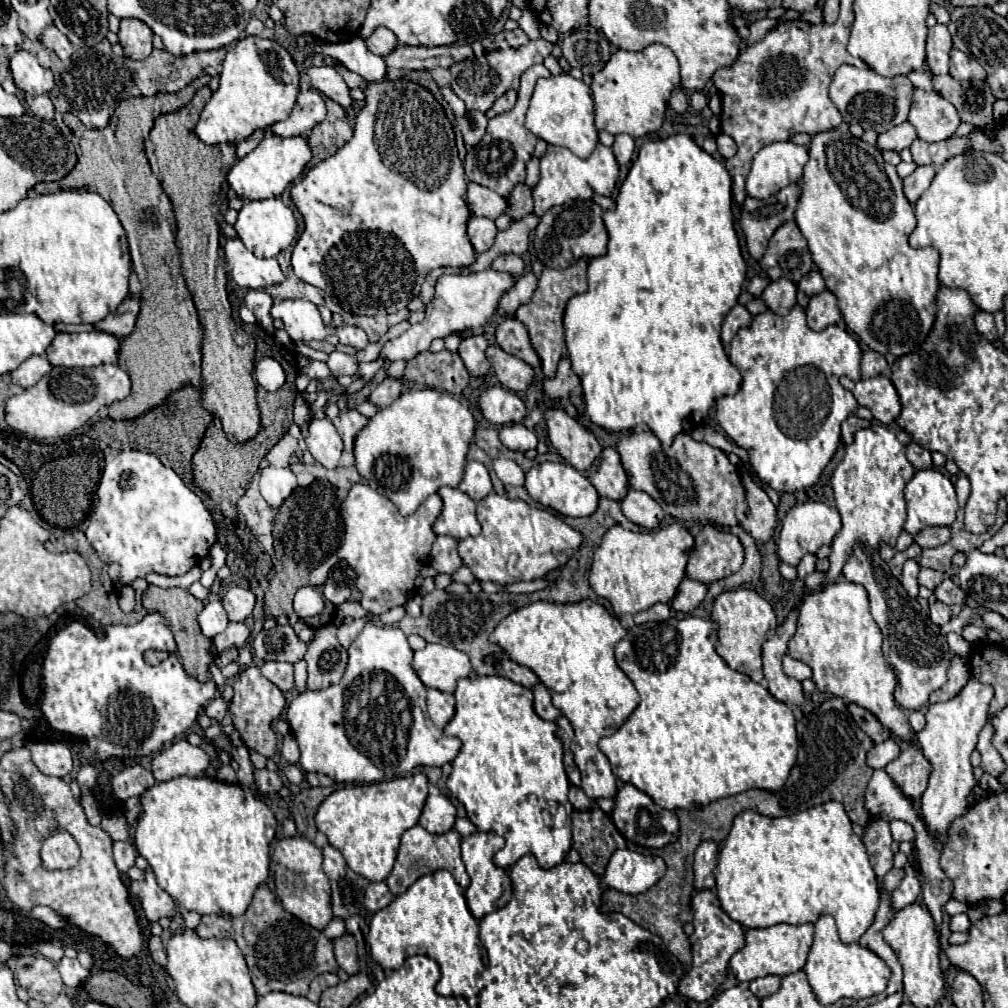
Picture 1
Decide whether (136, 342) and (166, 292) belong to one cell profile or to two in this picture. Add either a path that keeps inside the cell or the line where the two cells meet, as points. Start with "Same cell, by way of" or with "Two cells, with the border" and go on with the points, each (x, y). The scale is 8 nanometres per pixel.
Same cell, by way of (151, 317)

